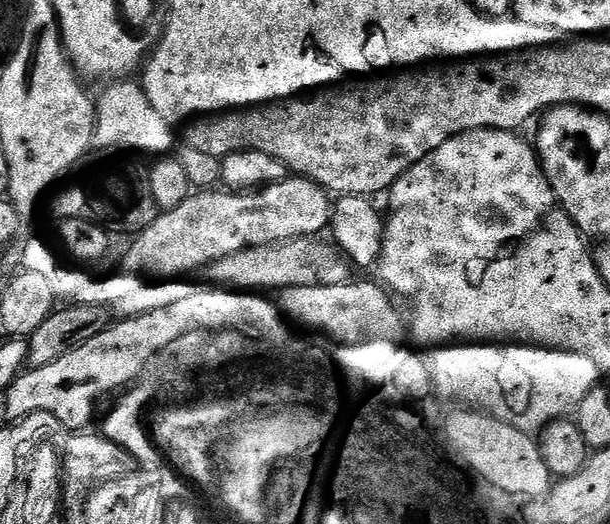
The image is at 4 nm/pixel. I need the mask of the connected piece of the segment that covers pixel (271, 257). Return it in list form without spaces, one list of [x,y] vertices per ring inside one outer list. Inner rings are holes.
[[[323,239],[286,241],[283,245],[266,245],[246,249],[237,255],[221,259],[210,266],[211,281],[215,287],[227,291],[263,291],[259,289],[283,289],[290,291],[298,285],[346,285],[348,262],[334,244],[326,245]]]

